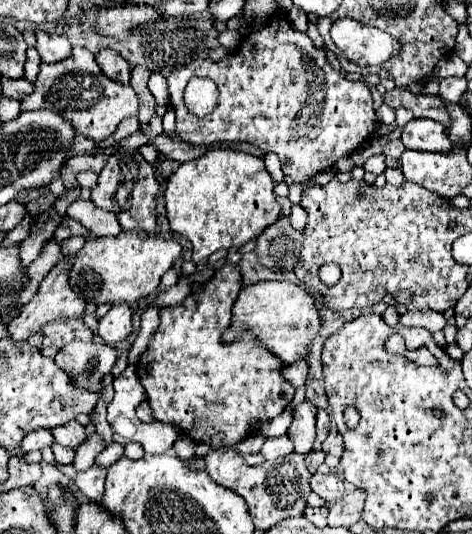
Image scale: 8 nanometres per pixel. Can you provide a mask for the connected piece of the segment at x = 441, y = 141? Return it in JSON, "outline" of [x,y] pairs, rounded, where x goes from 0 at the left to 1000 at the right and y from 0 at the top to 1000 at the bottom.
{"outline":[[[871,223],[858,230],[850,264],[862,279],[879,283],[947,283],[956,279],[939,234],[917,223]]]}

